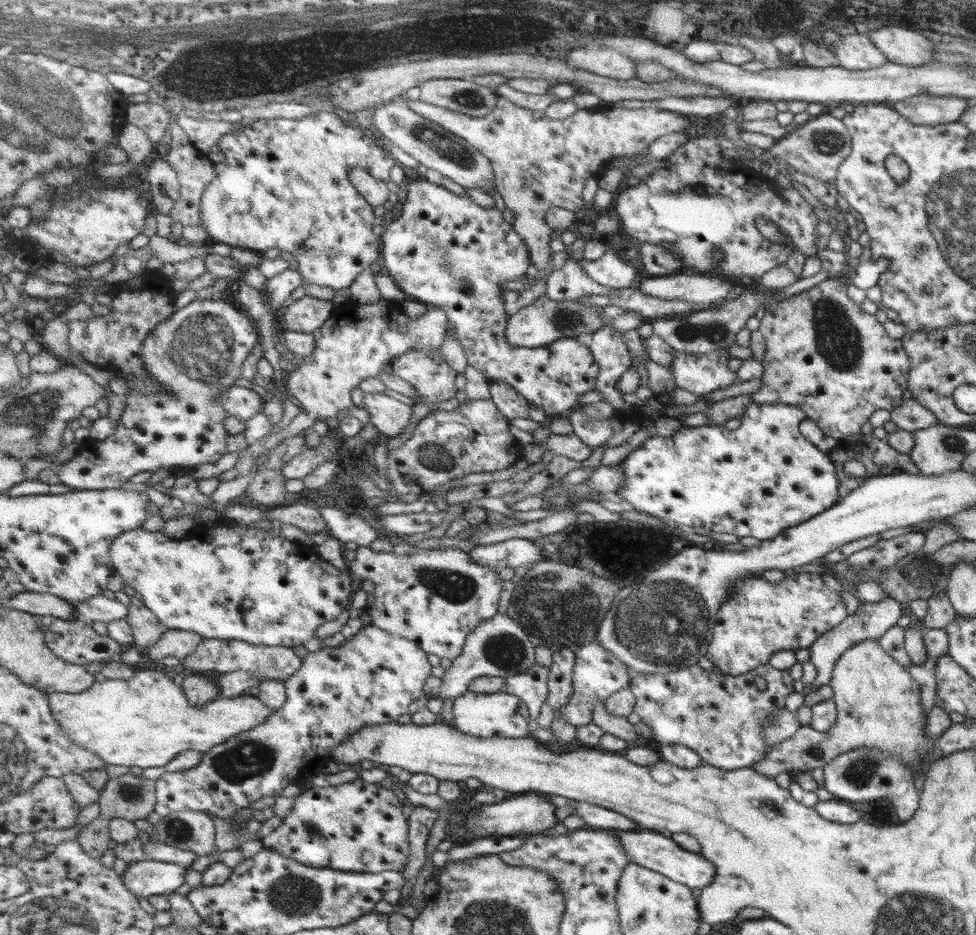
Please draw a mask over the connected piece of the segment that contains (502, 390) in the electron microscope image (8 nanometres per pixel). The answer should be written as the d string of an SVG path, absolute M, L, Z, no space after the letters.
M506 380L490 382L491 398L509 419L532 418L532 403Z

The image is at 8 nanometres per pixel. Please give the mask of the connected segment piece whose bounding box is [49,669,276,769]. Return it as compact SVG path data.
M144 669L130 680L106 679L81 693L50 693L52 713L72 743L95 753L107 765L140 767L141 769L166 767L174 758L186 750L207 754L212 748L227 742L230 738L249 732L263 724L276 711L268 709L258 696L242 695L234 698L220 698L208 705L198 707L189 702L184 686L176 684L166 672Z

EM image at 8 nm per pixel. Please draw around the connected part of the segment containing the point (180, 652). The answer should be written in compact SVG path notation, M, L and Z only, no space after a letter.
M168 629L157 645L143 649L143 654L153 661L162 661L162 658L168 656L176 656L180 660L196 651L198 645L202 645L206 641L204 636L200 636L198 632L190 632L190 630Z

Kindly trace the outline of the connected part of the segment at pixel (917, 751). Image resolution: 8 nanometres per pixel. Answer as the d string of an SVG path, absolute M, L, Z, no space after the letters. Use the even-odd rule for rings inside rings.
M864 640L851 646L838 658L832 671L832 679L827 683L834 692L833 702L837 707L837 720L827 732L819 732L810 726L800 726L799 730L784 742L771 746L767 758L758 764L750 766L767 778L774 779L780 773L789 771L798 773L812 772L814 769L828 765L837 755L845 754L850 750L871 749L878 750L902 762L913 774L924 772L924 780L930 766L923 769L922 760L926 759L935 750L936 741L927 736L927 712L922 708L920 687L912 679L909 671L896 662L890 654L876 640Z

